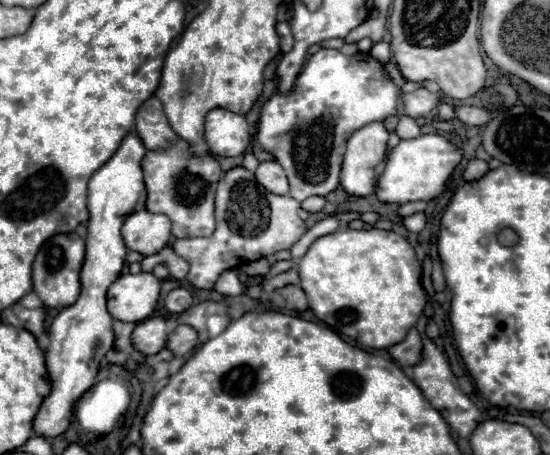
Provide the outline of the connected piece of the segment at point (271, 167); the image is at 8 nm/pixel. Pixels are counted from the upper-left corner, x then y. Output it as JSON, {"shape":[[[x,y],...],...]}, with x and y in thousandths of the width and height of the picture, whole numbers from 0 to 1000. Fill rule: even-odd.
{"shape":[[[480,354],[465,371],[465,398],[491,424],[520,429],[524,424],[524,393],[516,385],[516,371],[502,354]]]}

